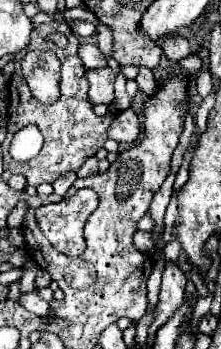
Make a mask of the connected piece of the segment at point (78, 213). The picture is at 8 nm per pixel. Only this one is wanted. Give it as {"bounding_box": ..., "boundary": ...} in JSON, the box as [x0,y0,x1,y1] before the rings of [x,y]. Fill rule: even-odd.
{"bounding_box":[35,188,97,256],"boundary":[[[83,188],[71,198],[37,208],[35,220],[55,250],[65,256],[81,256],[85,250],[83,226],[95,208],[97,194],[91,188]]]}

